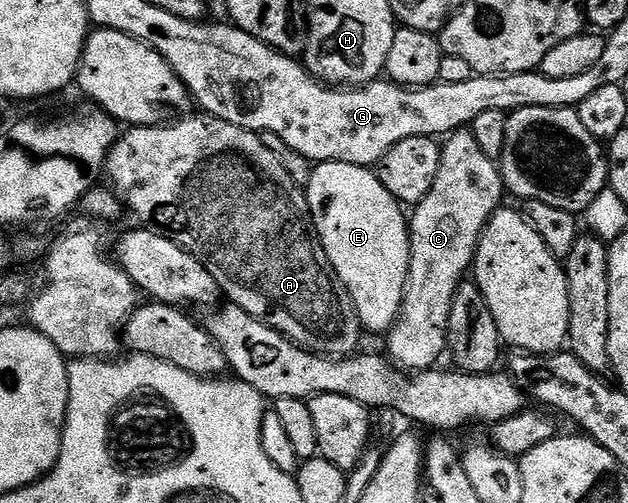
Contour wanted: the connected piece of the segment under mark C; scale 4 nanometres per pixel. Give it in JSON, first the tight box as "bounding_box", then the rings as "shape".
{"bounding_box":[386,128,505,372],"shape":[[[461,128],[449,135],[440,147],[440,167],[438,176],[434,176],[434,188],[426,192],[426,196],[411,211],[408,223],[408,239],[410,240],[410,264],[406,276],[406,288],[402,296],[402,304],[394,324],[386,332],[388,338],[387,357],[392,366],[400,372],[419,372],[433,369],[440,357],[445,357],[448,349],[448,321],[450,320],[450,304],[454,292],[465,281],[464,274],[473,269],[476,261],[476,249],[480,234],[489,218],[501,209],[500,197],[505,197],[504,182],[500,178],[500,167],[493,159],[478,148],[471,131]]]}

